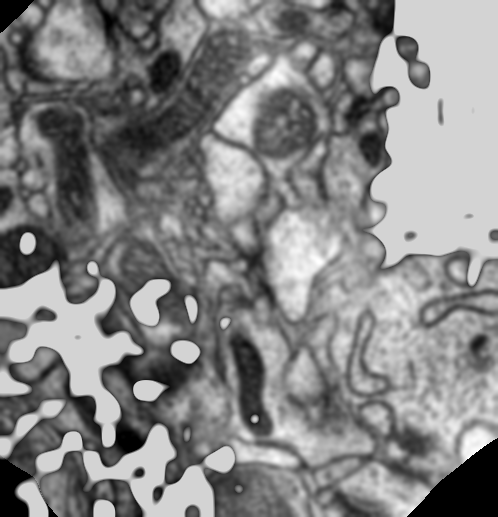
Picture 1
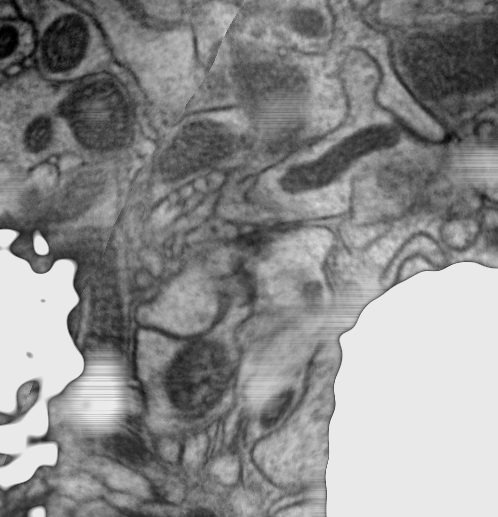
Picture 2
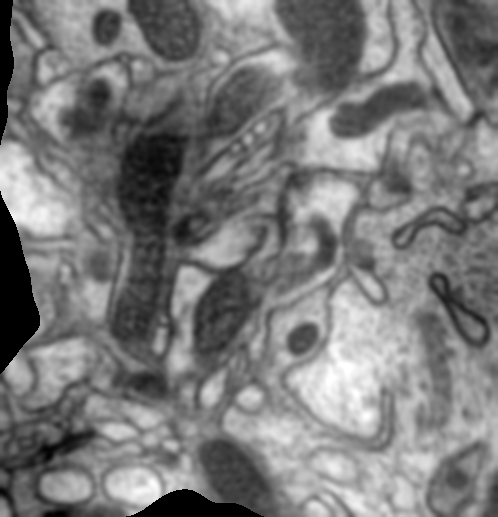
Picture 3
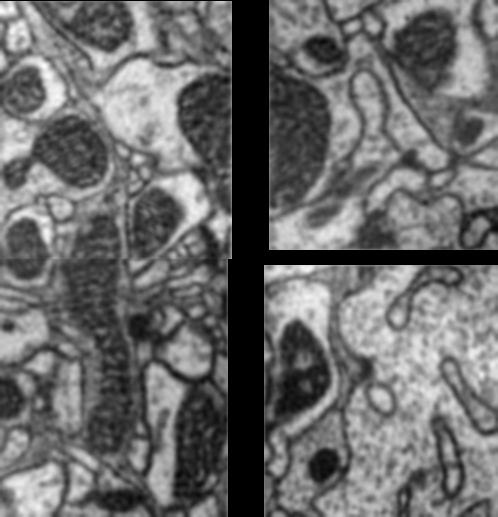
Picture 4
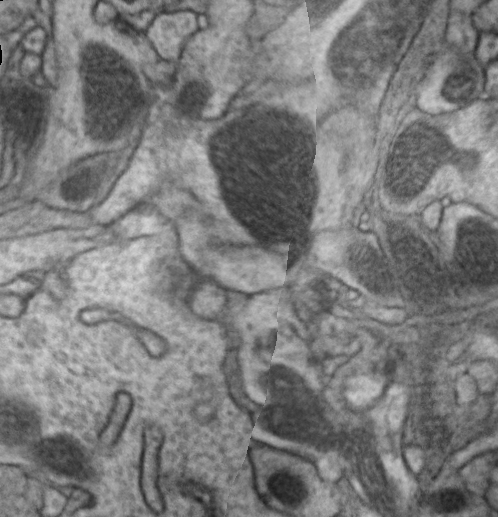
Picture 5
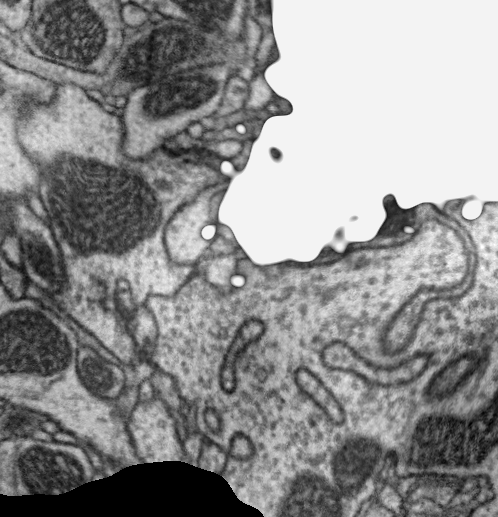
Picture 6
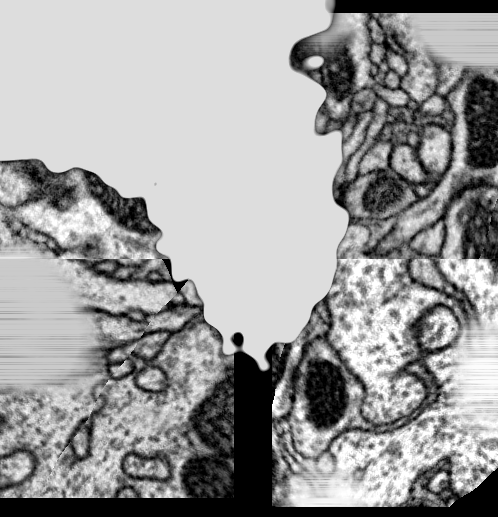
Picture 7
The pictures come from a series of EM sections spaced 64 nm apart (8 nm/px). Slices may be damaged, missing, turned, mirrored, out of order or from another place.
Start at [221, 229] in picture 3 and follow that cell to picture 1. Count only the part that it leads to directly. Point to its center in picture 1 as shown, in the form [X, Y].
[240, 184]

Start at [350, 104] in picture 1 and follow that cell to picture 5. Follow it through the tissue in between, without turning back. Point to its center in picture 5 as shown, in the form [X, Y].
[281, 402]

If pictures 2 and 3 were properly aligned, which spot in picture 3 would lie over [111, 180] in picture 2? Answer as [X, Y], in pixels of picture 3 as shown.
[187, 91]

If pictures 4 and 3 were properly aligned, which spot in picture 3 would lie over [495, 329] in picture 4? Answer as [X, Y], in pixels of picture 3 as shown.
[489, 266]

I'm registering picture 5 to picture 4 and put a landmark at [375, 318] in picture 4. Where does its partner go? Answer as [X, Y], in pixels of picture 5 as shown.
[181, 344]

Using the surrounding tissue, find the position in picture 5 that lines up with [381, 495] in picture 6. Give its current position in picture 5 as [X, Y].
[55, 492]

